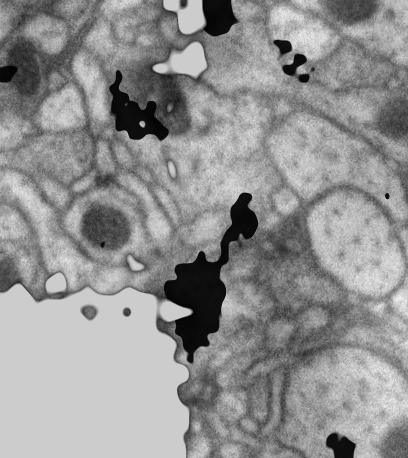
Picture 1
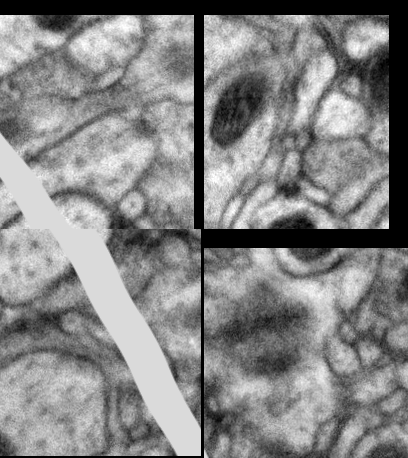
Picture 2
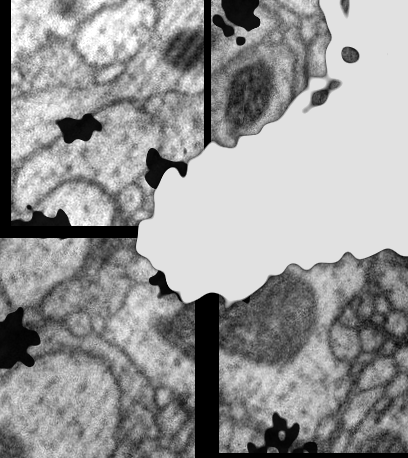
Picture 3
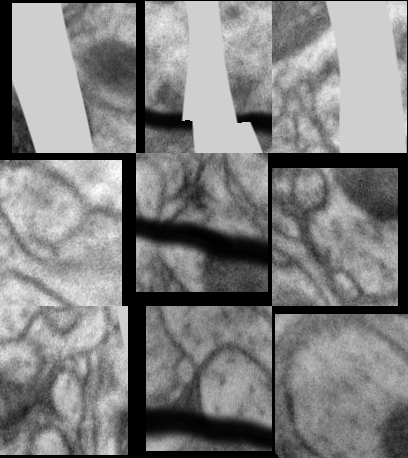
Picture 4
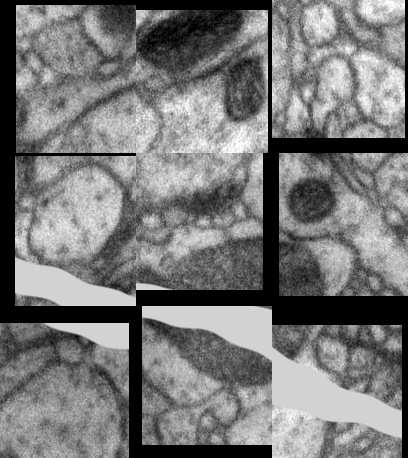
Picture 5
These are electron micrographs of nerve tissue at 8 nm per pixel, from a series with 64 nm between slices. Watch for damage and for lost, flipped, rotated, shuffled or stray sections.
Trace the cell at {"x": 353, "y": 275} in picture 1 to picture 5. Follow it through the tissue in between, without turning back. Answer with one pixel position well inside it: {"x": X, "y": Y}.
{"x": 72, "y": 222}

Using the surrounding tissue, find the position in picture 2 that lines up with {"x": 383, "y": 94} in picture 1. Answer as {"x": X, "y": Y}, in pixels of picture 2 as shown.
{"x": 25, "y": 103}

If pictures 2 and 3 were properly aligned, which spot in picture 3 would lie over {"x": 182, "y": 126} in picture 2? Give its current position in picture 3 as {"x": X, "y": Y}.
{"x": 187, "y": 116}

